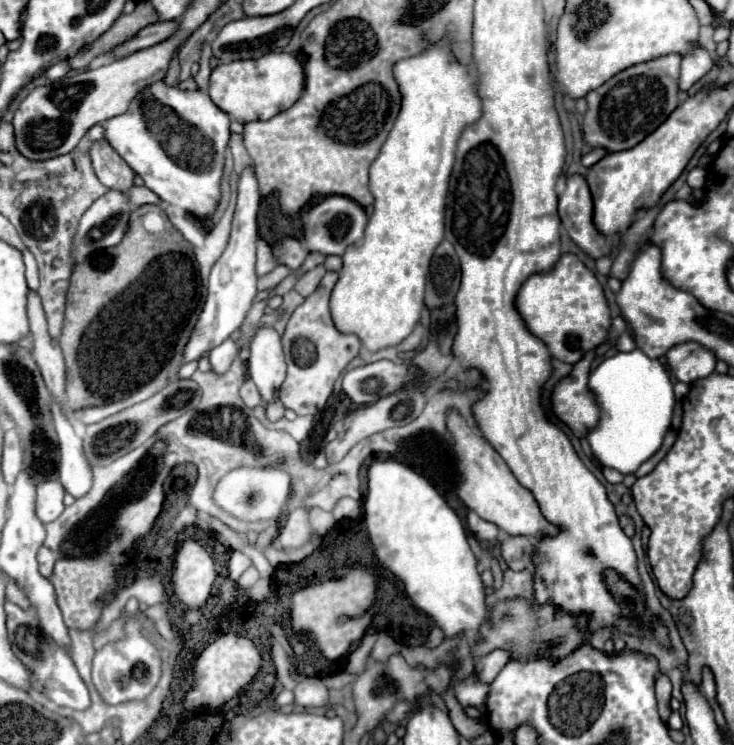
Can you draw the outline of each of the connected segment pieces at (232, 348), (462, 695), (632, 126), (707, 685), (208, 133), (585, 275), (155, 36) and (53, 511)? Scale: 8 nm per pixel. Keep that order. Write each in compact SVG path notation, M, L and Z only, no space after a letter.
M228 338L228 340L224 340L220 346L212 348L208 358L210 358L212 370L218 372L218 374L224 374L224 372L230 368L230 364L232 364L232 360L234 360L236 356L238 356L238 346L236 346L236 342L234 342L232 338Z
M470 676L458 682L454 688L462 706L480 706L488 698L488 692L490 692L490 686L478 682L476 676Z
M666 54L642 64L634 64L600 88L586 94L588 110L582 122L582 134L590 148L604 148L608 152L620 152L634 148L650 132L654 132L678 106L678 74L680 56Z
M702 668L702 694L706 696L708 702L714 702L716 698L716 686L714 686L714 676L710 668Z
M156 82L144 88L124 114L110 118L104 128L104 138L112 148L164 202L170 202L196 218L212 218L220 202L230 118L206 92L188 92Z
M562 254L550 270L528 276L516 294L514 306L526 328L546 344L548 352L568 364L576 364L586 352L600 346L612 322L602 286L574 254Z
M156 22L156 24L150 24L146 28L142 28L142 32L138 32L138 36L126 40L126 44L118 44L118 48L114 48L112 52L108 52L110 58L124 58L136 50L142 50L142 48L150 48L162 40L166 40L168 36L174 34L174 28L176 28L176 22Z
M48 480L48 482L38 484L38 488L36 488L36 516L44 524L54 522L64 510L62 498L64 498L64 488L60 482Z

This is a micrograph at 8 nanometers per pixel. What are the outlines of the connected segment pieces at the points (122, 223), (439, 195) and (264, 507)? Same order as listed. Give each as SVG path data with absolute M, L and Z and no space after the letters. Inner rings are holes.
M110 190L108 194L104 194L102 198L98 198L84 212L84 216L80 218L80 224L76 228L74 242L72 242L72 260L74 260L74 264L80 264L84 258L88 258L96 250L104 250L104 248L116 246L122 240L124 232L126 232L130 210L132 210L132 204L128 202L128 198L122 192Z
M446 40L426 46L426 50L418 56L400 60L394 66L394 78L398 80L402 92L402 108L388 140L370 166L374 214L366 224L362 242L354 248L348 248L342 256L344 266L330 298L330 312L338 332L358 336L362 346L370 352L398 346L410 336L420 320L430 260L434 248L444 238L442 212L446 202L446 184L454 164L454 148L462 128L466 128L466 124L474 124L474 120L478 120L482 114L474 88L474 66L464 66L458 62Z
M238 468L228 472L214 490L214 500L220 508L230 512L240 520L270 520L276 518L282 510L282 504L288 498L290 480L288 474L280 468Z

